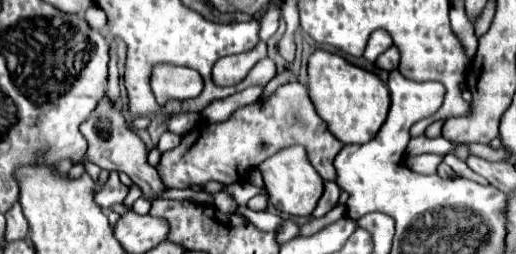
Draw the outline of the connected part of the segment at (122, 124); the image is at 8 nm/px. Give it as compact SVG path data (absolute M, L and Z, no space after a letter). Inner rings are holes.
M108 98L102 100L102 104L98 104L98 108L94 110L94 116L90 116L90 120L86 120L80 128L82 136L88 142L88 152L86 158L94 164L98 164L100 168L106 170L118 170L118 172L126 172L134 184L142 190L142 196L150 202L154 202L156 198L160 198L168 188L162 182L162 178L158 176L158 170L152 168L148 164L148 154L146 154L146 146L144 142L136 136L136 132L132 128L128 128L124 116L122 116L122 108L120 104L112 104Z

